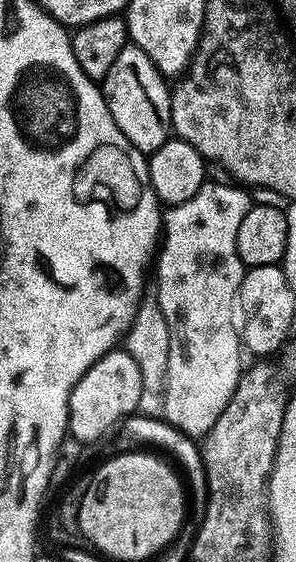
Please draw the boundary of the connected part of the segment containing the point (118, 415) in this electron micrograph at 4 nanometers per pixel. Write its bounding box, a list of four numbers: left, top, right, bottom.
[68,347,144,443]

